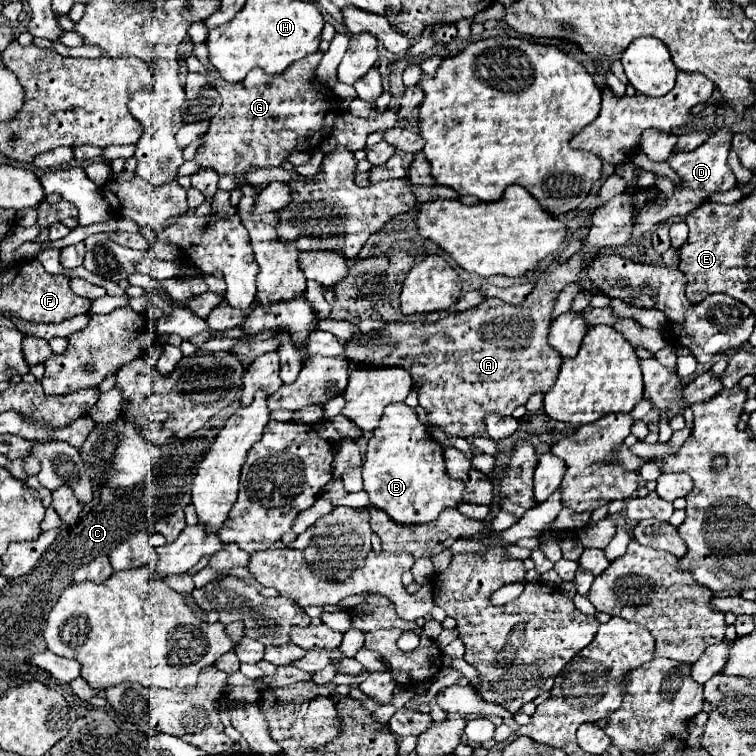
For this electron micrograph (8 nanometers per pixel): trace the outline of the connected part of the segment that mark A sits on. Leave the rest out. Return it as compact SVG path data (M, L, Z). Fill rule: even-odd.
M635 184L595 210L591 218L593 226L583 240L581 252L563 266L551 264L549 272L537 280L523 304L513 306L499 298L487 298L477 308L449 312L435 324L389 322L381 330L367 334L355 332L345 342L343 358L363 368L405 368L413 378L413 386L419 390L419 406L427 412L429 426L437 426L445 434L459 438L483 436L487 414L511 416L533 394L545 394L555 384L563 360L547 344L553 302L563 286L579 278L579 268L583 268L581 256L593 256L601 248L621 246L631 238L633 188Z

